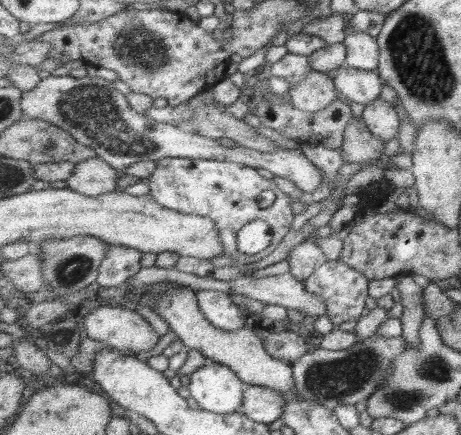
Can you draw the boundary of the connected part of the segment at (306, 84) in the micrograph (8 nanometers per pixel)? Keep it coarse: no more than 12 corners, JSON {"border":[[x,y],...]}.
{"border":[[327,72],[290,84],[290,102],[319,112],[337,98]]}

